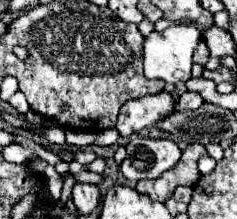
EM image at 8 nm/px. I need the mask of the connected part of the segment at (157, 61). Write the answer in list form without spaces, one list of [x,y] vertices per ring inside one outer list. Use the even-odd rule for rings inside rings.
[[[173,24],[163,32],[145,36],[145,76],[161,78],[169,84],[187,82],[191,78],[191,54],[199,36],[201,32],[191,24]]]

